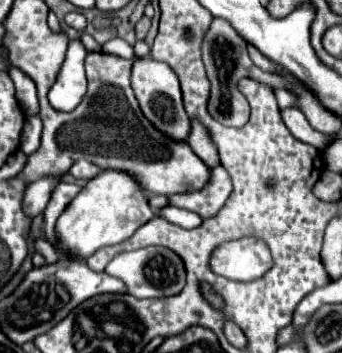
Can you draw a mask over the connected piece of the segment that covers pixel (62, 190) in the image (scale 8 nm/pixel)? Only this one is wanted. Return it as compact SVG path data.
M60 181L54 191L50 201L48 201L48 207L44 209L44 221L46 221L46 239L50 243L54 243L54 223L58 219L58 215L62 213L62 209L76 197L76 193L80 191L78 185L70 185L70 183L64 183Z

